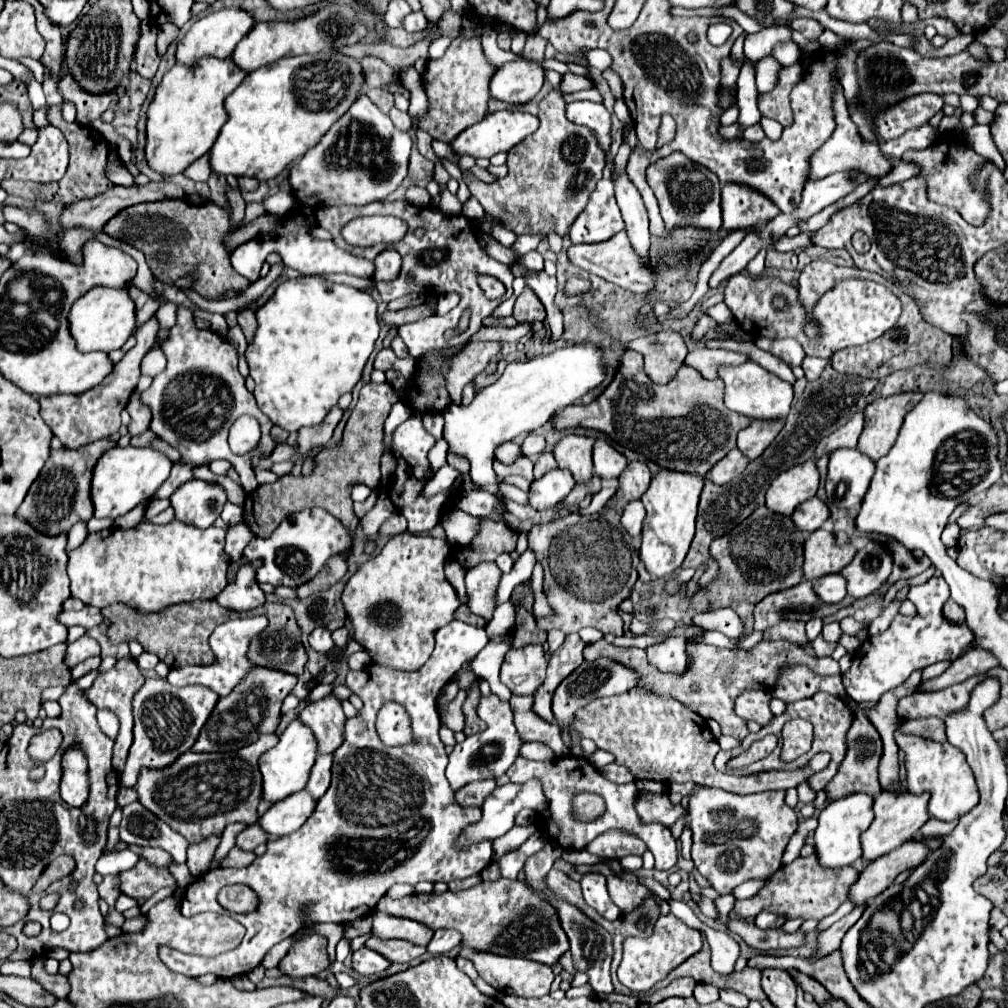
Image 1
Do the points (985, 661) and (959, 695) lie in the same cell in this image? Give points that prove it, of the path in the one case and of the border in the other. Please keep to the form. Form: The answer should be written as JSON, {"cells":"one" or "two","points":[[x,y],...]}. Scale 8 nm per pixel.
{"cells":"two","points":[[918,691],[934,692],[942,690],[949,686],[960,684],[973,676],[978,676],[980,679]]}

